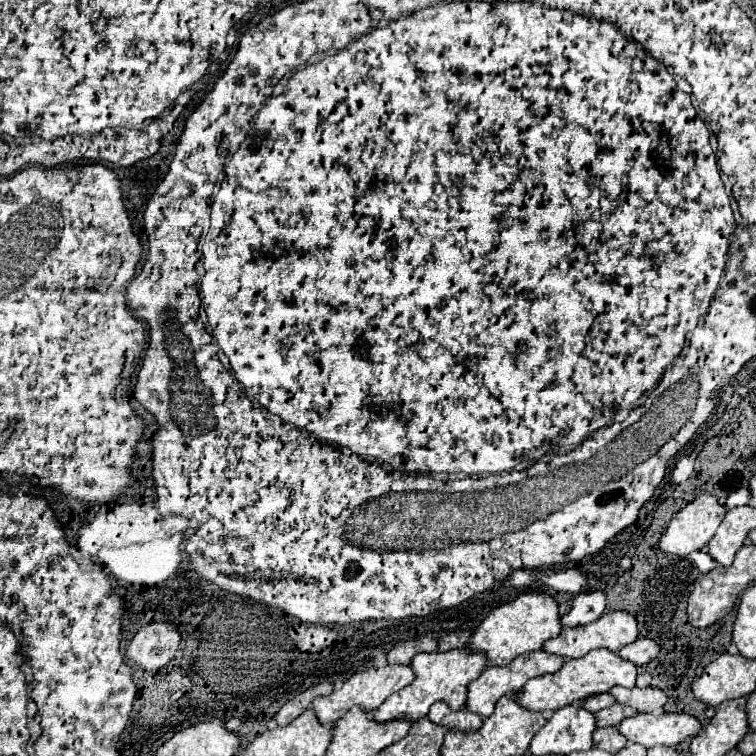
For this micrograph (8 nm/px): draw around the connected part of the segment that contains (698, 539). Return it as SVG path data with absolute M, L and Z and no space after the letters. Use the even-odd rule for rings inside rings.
M712 494L698 496L664 528L658 540L658 550L674 556L686 556L694 550L702 550L714 536L724 514L726 508L718 504Z

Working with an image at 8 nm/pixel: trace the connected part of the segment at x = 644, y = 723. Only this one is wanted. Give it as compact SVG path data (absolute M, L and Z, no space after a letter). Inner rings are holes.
M636 714L618 724L618 732L628 742L652 746L676 746L702 730L700 722L690 714Z

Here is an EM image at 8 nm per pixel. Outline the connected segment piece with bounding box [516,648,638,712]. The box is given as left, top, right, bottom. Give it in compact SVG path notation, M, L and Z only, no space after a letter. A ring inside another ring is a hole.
M600 648L600 650L592 650L582 658L576 660L566 660L562 664L562 668L554 674L544 674L538 678L532 678L524 684L524 688L516 694L518 704L526 706L528 710L534 712L544 712L544 710L558 710L566 704L574 704L574 702L582 702L586 698L590 698L592 694L602 694L608 692L612 686L624 686L624 688L632 688L634 680L636 680L636 666L628 660L622 660L618 654Z

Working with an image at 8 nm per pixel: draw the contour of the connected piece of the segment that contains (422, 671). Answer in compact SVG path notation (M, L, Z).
M450 650L450 652L422 652L416 654L410 662L414 670L414 682L400 692L392 694L380 708L372 712L376 722L392 722L396 718L404 718L408 722L420 720L428 714L434 702L444 702L452 710L458 710L466 702L466 686L480 676L486 668L484 654L470 654L466 650Z

